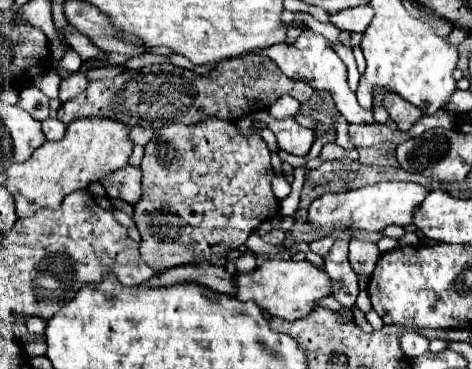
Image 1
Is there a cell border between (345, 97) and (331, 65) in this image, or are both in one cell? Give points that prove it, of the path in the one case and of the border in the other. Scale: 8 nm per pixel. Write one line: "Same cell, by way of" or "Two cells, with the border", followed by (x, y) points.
Same cell, by way of (333, 80)

